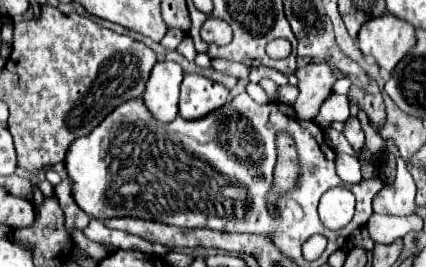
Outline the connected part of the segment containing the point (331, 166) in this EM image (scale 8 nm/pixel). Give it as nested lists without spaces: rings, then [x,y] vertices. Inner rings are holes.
[[[247,93],[237,95],[231,103],[225,107],[213,111],[211,115],[199,119],[199,121],[185,121],[177,117],[173,123],[161,125],[155,121],[143,99],[137,97],[133,101],[123,103],[117,107],[117,111],[109,113],[101,127],[95,127],[91,135],[81,137],[71,143],[69,155],[65,155],[65,171],[67,177],[73,181],[73,199],[75,203],[91,217],[95,219],[109,219],[109,217],[137,217],[137,219],[151,219],[175,227],[187,227],[187,229],[197,229],[197,227],[207,227],[207,229],[217,229],[217,231],[231,231],[231,233],[267,233],[269,229],[279,229],[279,221],[301,221],[301,223],[315,223],[315,229],[305,229],[305,233],[329,233],[331,239],[331,249],[341,249],[347,241],[347,237],[359,229],[365,227],[369,217],[373,215],[373,197],[375,193],[383,187],[381,179],[363,179],[359,185],[347,185],[351,193],[357,197],[357,213],[351,219],[351,227],[343,227],[339,231],[325,231],[319,215],[317,215],[317,203],[319,197],[337,185],[343,185],[343,181],[335,173],[335,153],[329,149],[329,145],[323,139],[323,131],[311,123],[311,121],[301,121],[291,105],[273,101],[259,105],[255,103]],[[277,133],[287,133],[293,141],[307,141],[307,145],[295,145],[297,155],[299,155],[299,177],[295,183],[295,189],[291,193],[283,193],[277,199],[277,211],[281,215],[271,215],[267,211],[267,195],[273,189],[273,171],[277,163],[277,147],[275,147],[275,137]],[[251,135],[257,135],[261,139],[255,139],[259,143],[271,143],[271,145],[251,145]],[[245,189],[247,189],[247,207],[243,215],[237,215],[241,211],[241,203],[245,199]]]

